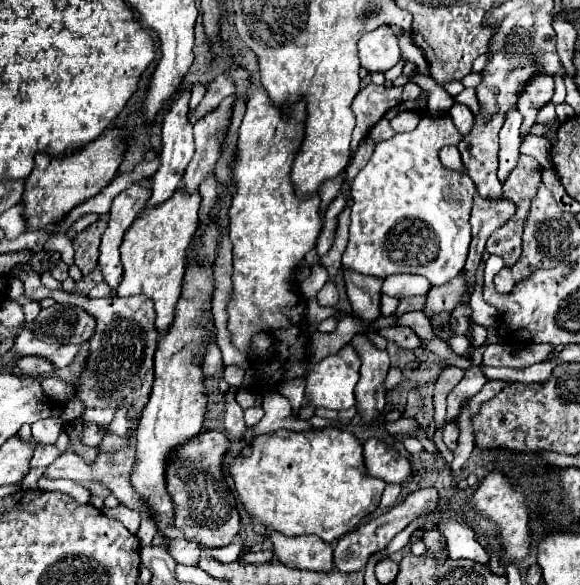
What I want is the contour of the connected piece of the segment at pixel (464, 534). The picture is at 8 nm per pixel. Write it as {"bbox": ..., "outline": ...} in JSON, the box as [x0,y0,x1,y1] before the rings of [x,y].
{"bbox":[442,518,490,568],"outline":[[[450,518],[442,520],[442,534],[446,536],[448,542],[448,554],[450,558],[470,558],[486,568],[490,568],[490,556],[488,552],[476,542],[474,532],[470,528],[466,528],[464,524],[458,524]]]}

